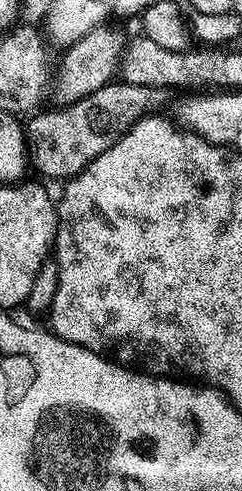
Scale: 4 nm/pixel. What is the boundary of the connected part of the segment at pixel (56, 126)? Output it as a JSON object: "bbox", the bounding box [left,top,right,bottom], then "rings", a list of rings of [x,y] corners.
{"bbox":[24,81,167,181],"rings":[[[111,81],[95,92],[67,102],[67,107],[55,111],[39,110],[25,120],[24,132],[28,159],[43,175],[41,178],[69,181],[81,173],[88,164],[96,161],[120,137],[124,137],[141,119],[153,115],[166,99],[167,92],[160,87],[145,87],[125,81]]]}

